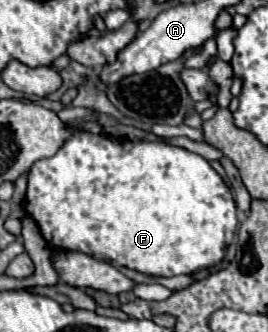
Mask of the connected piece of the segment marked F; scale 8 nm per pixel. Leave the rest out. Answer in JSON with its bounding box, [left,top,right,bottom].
[24,130,238,278]

